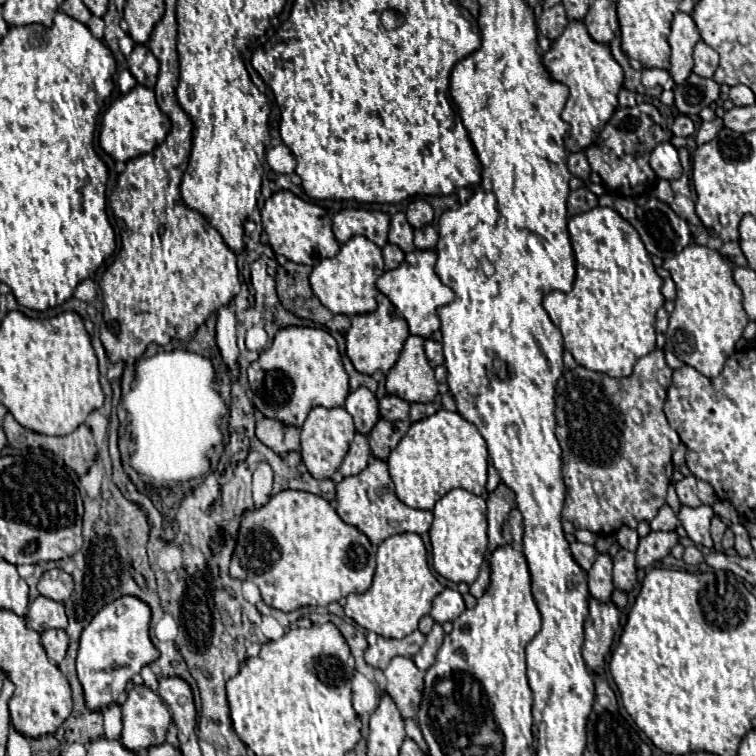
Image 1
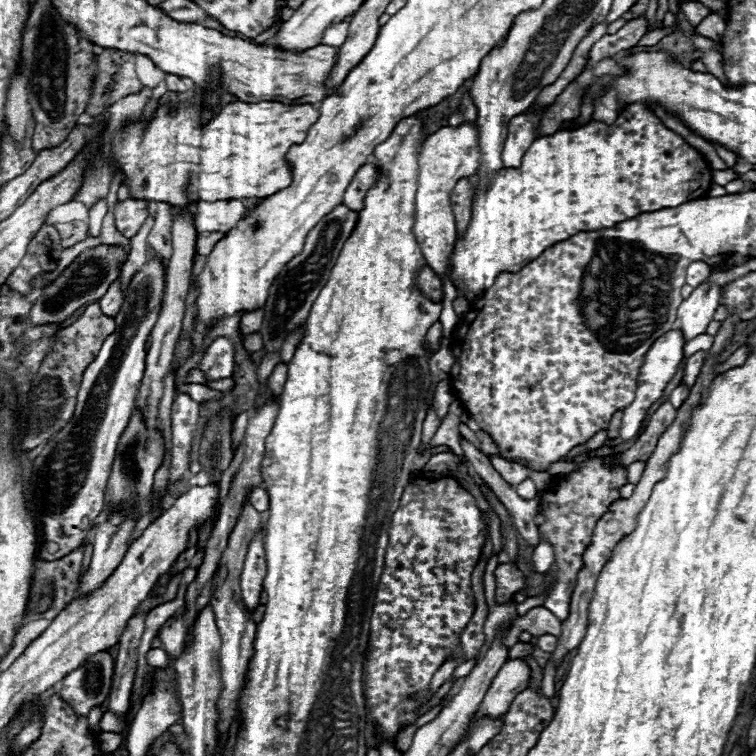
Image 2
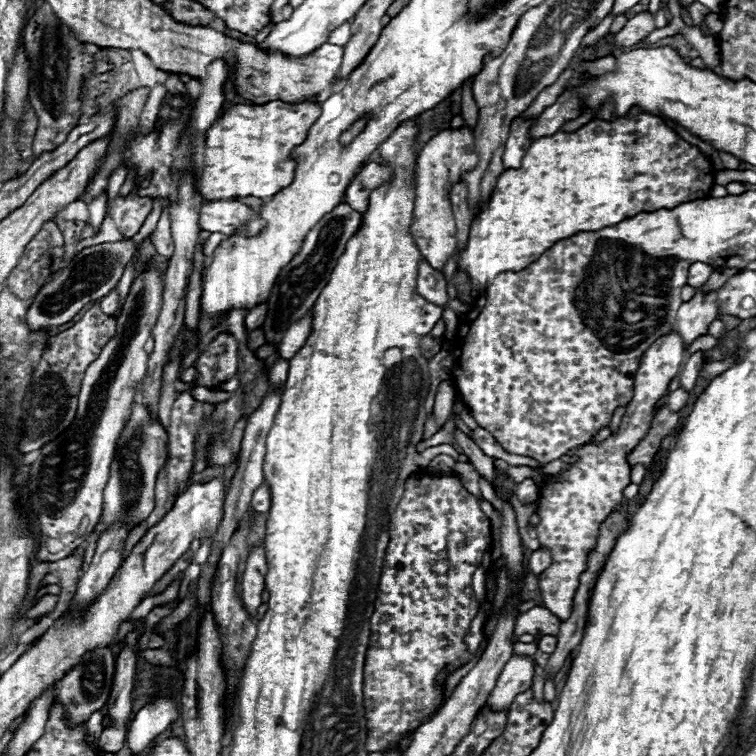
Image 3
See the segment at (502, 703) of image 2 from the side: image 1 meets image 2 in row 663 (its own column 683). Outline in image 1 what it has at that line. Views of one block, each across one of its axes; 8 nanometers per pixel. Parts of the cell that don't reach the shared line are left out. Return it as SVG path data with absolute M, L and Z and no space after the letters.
M706 504L698 506L698 508L688 508L682 506L680 514L678 514L682 526L686 528L686 534L692 538L692 542L696 542L698 546L704 548L712 548L712 536L710 536L710 522L714 518L714 510Z

